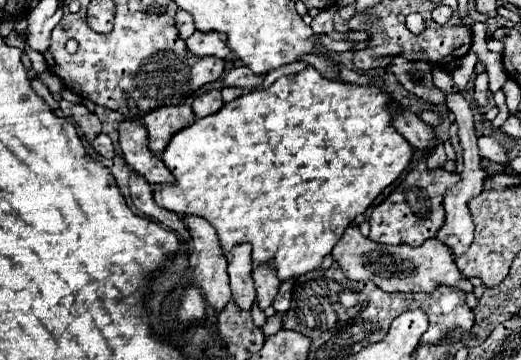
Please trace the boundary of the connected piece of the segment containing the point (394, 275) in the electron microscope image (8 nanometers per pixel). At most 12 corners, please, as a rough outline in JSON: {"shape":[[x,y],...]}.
{"shape":[[350,225],[332,257],[388,293],[472,291],[452,249],[378,245]]}

